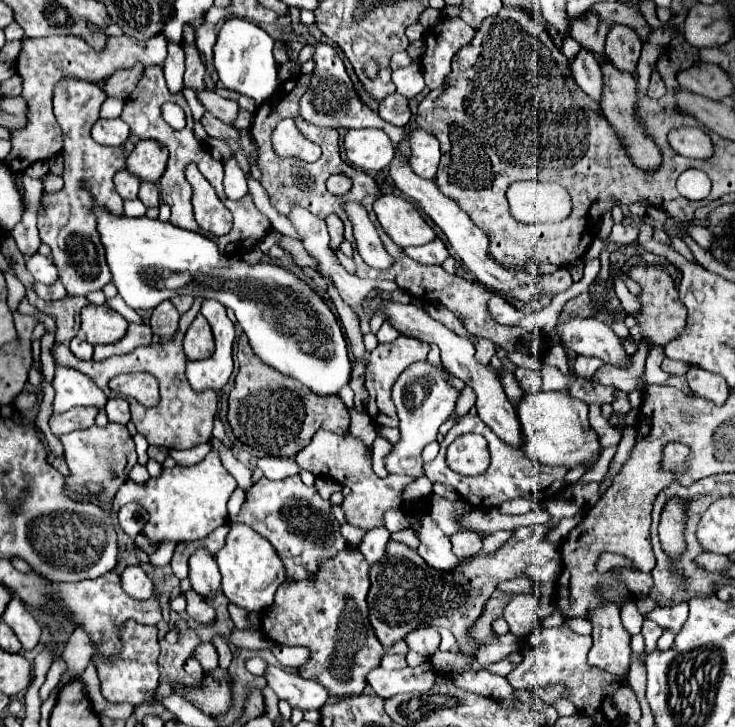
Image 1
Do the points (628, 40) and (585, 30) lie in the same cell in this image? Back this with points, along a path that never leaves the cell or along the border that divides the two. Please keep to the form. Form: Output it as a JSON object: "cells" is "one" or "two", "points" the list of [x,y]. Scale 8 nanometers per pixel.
{"cells":"two","points":[[607,62],[605,44],[608,33],[613,29],[614,25],[625,25],[630,27],[630,29],[634,29],[640,36],[643,44]]}

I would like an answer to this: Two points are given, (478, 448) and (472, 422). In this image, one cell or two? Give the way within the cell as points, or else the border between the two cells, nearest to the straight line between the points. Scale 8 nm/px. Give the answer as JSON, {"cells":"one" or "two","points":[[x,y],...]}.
{"cells":"two","points":[[474,476],[482,475],[482,473],[486,472],[486,469],[489,469],[491,455],[488,440],[483,435],[468,433],[454,439],[450,446]]}

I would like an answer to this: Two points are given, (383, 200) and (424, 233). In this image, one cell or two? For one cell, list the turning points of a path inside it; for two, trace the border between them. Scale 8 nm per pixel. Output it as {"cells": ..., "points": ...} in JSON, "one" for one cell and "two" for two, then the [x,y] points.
{"cells":"one","points":[[398,223]]}

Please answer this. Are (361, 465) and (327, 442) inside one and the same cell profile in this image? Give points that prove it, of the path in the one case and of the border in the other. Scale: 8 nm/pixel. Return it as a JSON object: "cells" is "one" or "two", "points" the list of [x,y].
{"cells":"one","points":[[346,457]]}

